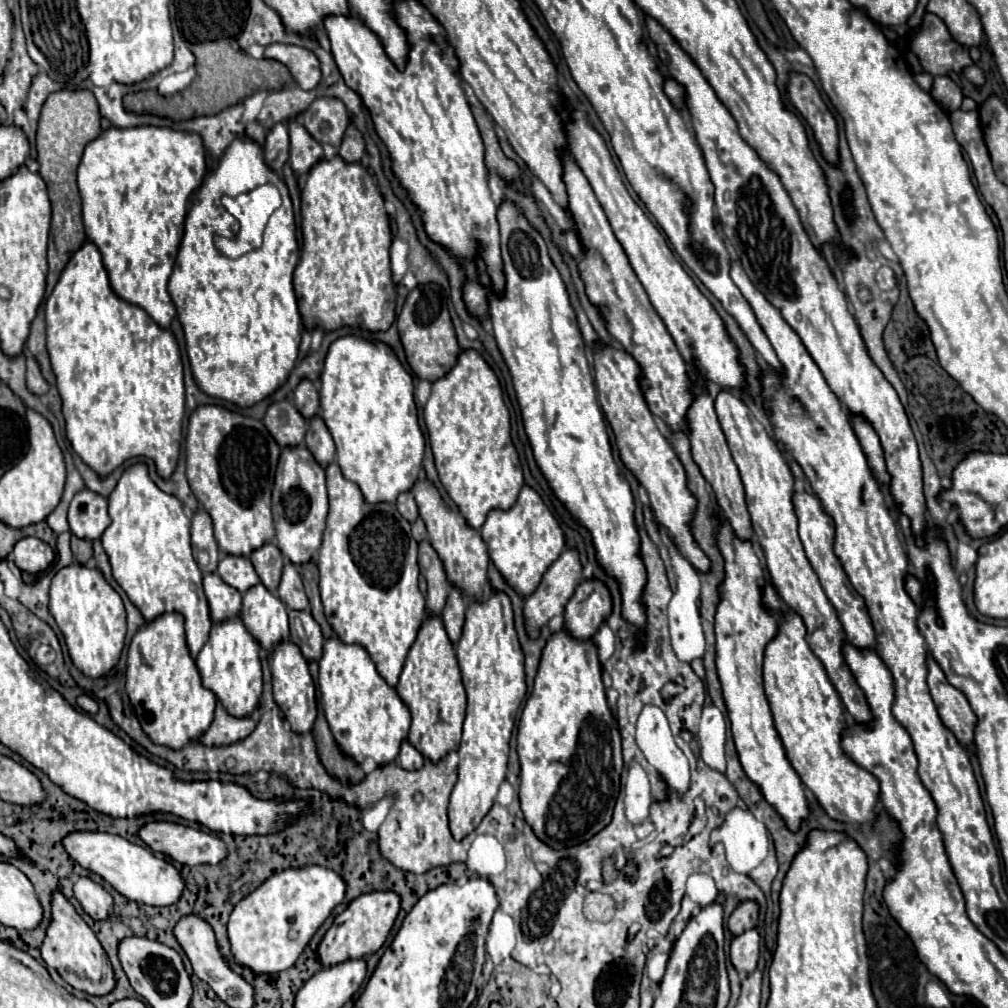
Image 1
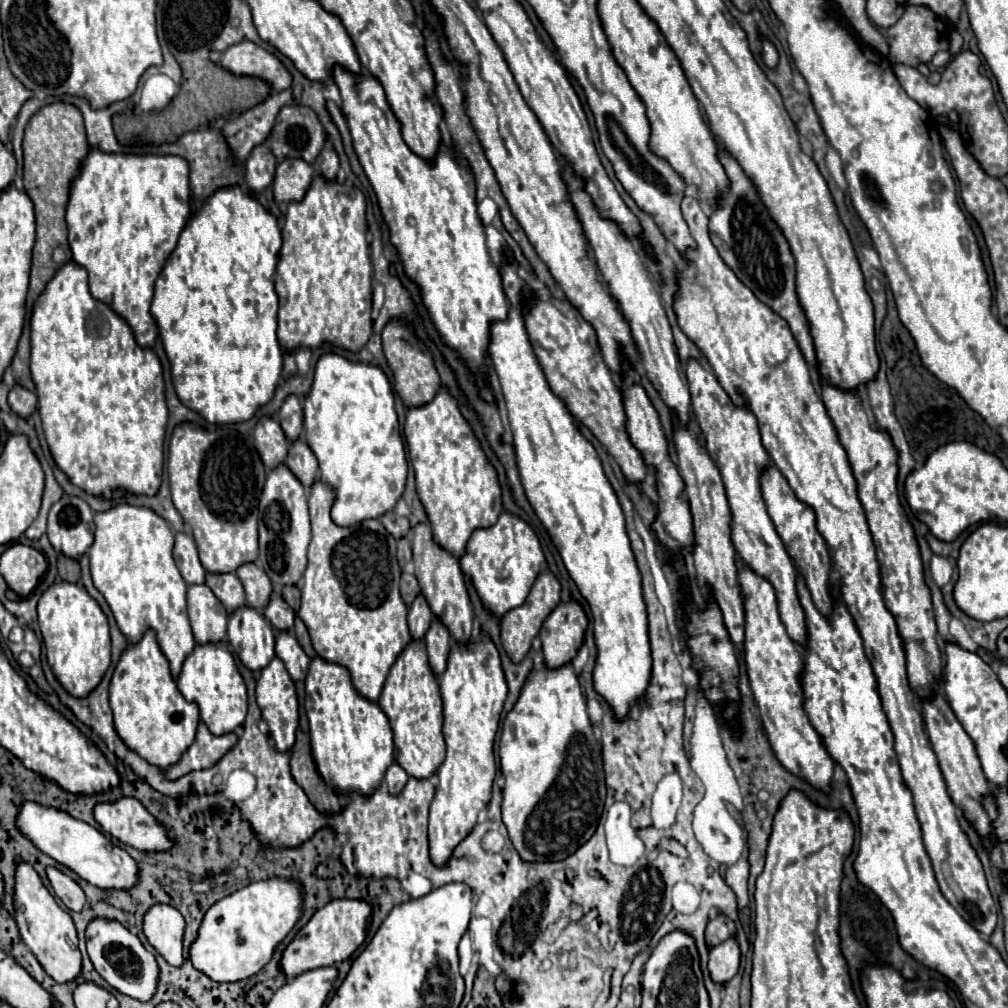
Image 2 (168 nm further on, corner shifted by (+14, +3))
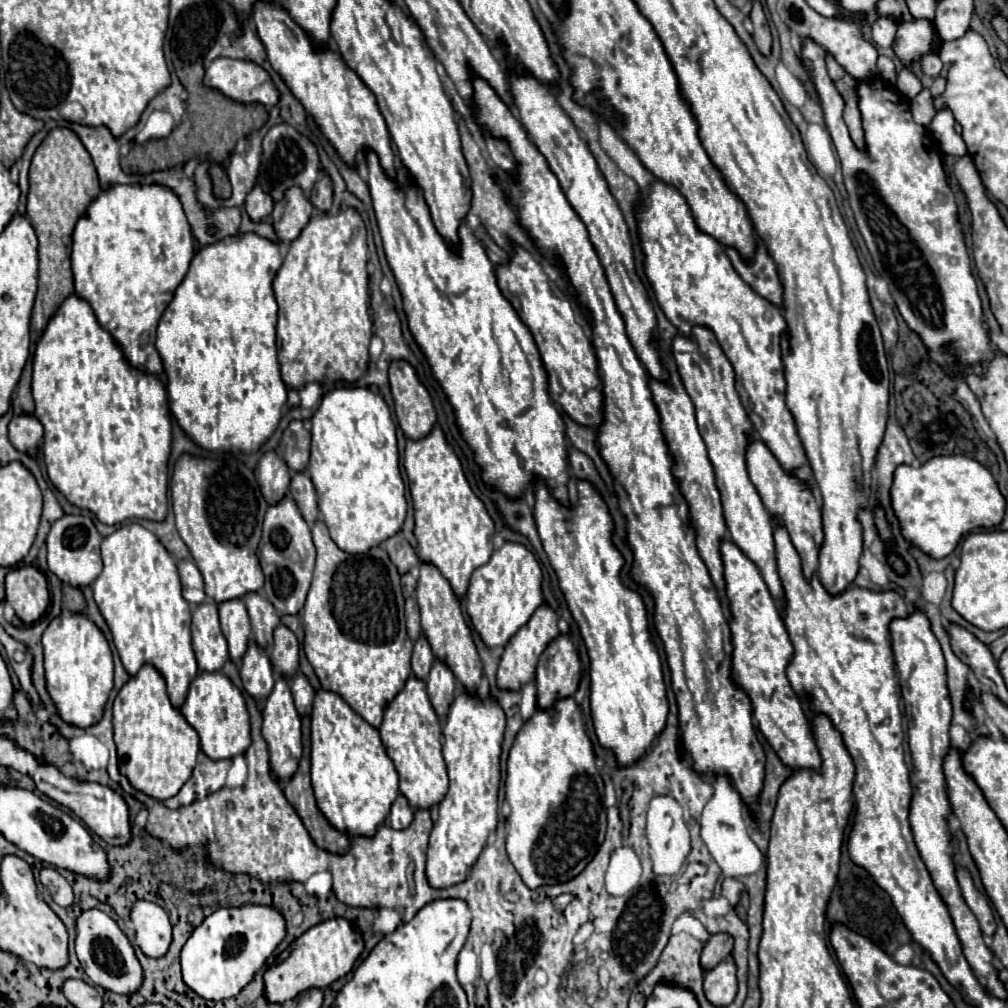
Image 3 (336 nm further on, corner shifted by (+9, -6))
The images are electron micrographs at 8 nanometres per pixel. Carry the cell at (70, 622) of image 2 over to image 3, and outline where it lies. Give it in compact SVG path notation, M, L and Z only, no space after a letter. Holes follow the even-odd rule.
M63 609L43 633L47 691L55 701L57 713L67 723L89 727L101 719L101 711L113 689L113 655L103 631L85 615Z

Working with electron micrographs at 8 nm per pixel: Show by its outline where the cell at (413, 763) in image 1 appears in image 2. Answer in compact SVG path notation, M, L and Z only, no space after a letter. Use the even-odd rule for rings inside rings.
M392 764L386 772L386 788L390 794L396 794L396 790L402 790L404 788L404 782L408 782L408 774L398 766L398 764Z

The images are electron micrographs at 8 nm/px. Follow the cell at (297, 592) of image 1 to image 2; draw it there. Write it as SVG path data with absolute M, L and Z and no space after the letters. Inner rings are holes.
M272 594L270 604L264 610L264 618L268 618L268 622L280 632L290 632L294 626L294 612L292 608L280 598L280 594Z

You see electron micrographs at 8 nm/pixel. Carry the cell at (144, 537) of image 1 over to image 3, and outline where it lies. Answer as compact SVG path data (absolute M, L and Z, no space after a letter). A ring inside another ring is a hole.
M137 523L105 537L101 555L103 571L91 587L127 673L135 675L143 663L151 663L165 677L171 703L181 707L199 667L191 647L191 607L181 593L175 557L155 533Z

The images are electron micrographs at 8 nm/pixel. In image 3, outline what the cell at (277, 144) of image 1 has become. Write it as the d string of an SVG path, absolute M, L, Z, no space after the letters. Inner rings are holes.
M255 185L251 189L251 193L247 195L247 201L245 201L245 211L249 213L249 217L253 221L261 221L265 217L271 215L273 211L273 197L269 193L265 193L261 189L261 185Z

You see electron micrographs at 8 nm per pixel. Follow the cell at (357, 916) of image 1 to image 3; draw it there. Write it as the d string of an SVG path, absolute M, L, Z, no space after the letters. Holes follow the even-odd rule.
M333 917L327 921L317 923L301 939L295 939L275 961L271 969L265 971L265 995L273 1003L285 1003L299 995L301 991L309 987L325 989L339 977L347 975L361 951L365 949L361 933L355 929L355 925L343 917Z

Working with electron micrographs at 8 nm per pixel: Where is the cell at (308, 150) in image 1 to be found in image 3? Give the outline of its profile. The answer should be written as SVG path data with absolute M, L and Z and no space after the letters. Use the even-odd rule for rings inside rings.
M291 187L285 191L283 199L275 203L271 215L279 239L293 241L313 215L313 203L301 187Z

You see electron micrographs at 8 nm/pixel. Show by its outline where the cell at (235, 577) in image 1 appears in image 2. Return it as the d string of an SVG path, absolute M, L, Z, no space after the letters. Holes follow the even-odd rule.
M206 574L206 584L214 592L214 596L224 604L226 612L232 614L236 606L244 606L244 588L236 574Z

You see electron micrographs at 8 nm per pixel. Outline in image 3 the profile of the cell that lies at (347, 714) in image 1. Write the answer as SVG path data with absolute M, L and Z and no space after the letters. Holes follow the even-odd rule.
M319 689L311 713L311 739L311 781L319 809L333 827L349 831L351 837L373 835L399 791L399 775L381 743L379 729L357 715L339 693Z

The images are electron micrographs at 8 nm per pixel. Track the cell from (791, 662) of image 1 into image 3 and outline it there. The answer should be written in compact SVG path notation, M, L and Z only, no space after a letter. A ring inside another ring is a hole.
M731 541L721 543L727 599L731 603L731 635L733 635L733 671L741 679L741 687L751 699L753 715L761 733L771 743L779 759L791 769L821 769L821 755L813 737L811 721L803 705L789 685L787 665L793 659L793 645L785 629L781 611L773 601L757 565Z

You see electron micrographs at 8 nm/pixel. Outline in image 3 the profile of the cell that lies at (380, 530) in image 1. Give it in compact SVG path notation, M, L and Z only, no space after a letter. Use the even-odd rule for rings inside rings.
M315 521L311 533L317 547L317 563L303 607L305 655L323 689L339 693L355 713L379 727L387 703L403 689L411 675L413 641L409 641L405 629L405 597L399 571L379 545L363 555L351 555L337 547L323 521ZM355 565L363 565L361 571Z

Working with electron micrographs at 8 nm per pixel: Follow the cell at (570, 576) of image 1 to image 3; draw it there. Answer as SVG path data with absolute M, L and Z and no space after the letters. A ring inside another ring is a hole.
M543 603L541 607L537 607L537 611L531 615L531 619L509 639L509 643L503 649L499 671L497 671L497 683L499 683L499 687L521 689L535 675L535 667L537 667L539 655L543 653L543 649L547 647L547 643L559 635L557 623L559 623L559 617L557 617L557 613L547 603Z

